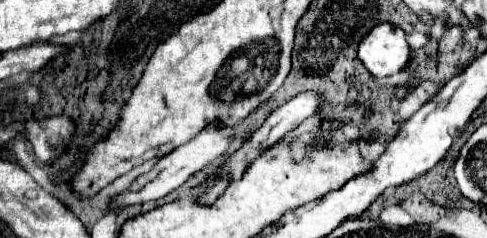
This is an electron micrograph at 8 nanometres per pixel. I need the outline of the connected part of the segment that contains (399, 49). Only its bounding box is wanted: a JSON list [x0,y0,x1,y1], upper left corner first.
[359,23,411,77]

